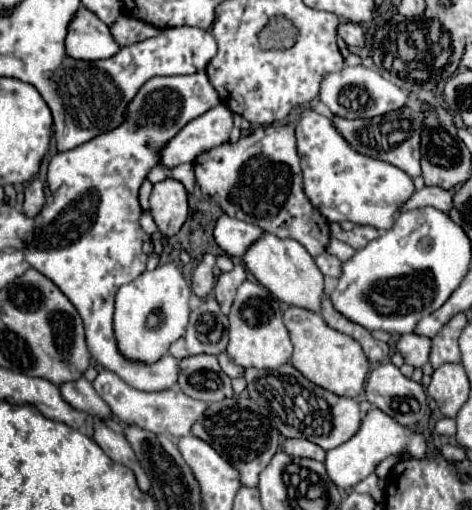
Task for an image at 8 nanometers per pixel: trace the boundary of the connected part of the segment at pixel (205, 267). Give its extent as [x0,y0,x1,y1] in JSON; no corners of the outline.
[191,254,215,298]

